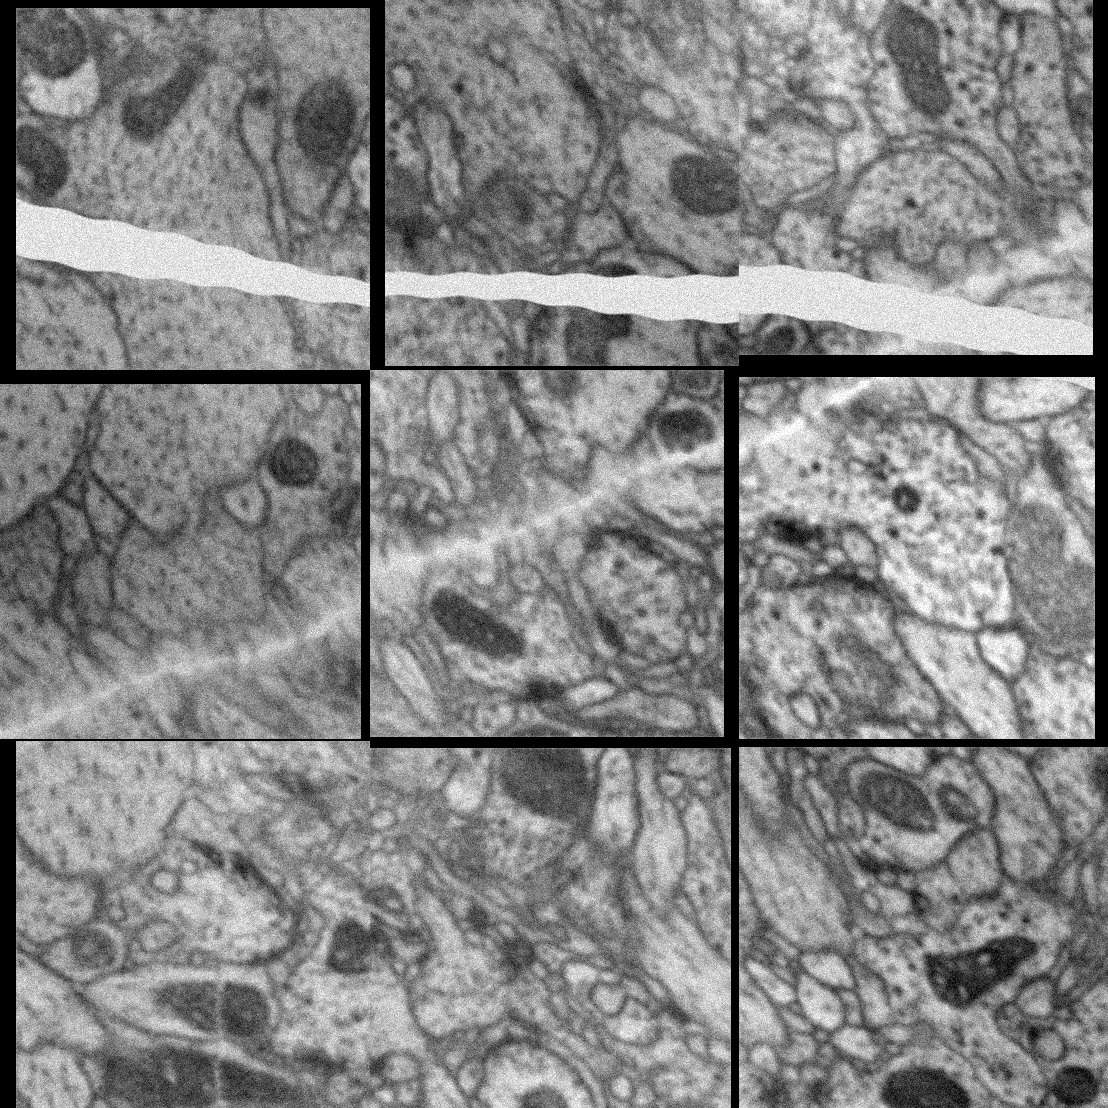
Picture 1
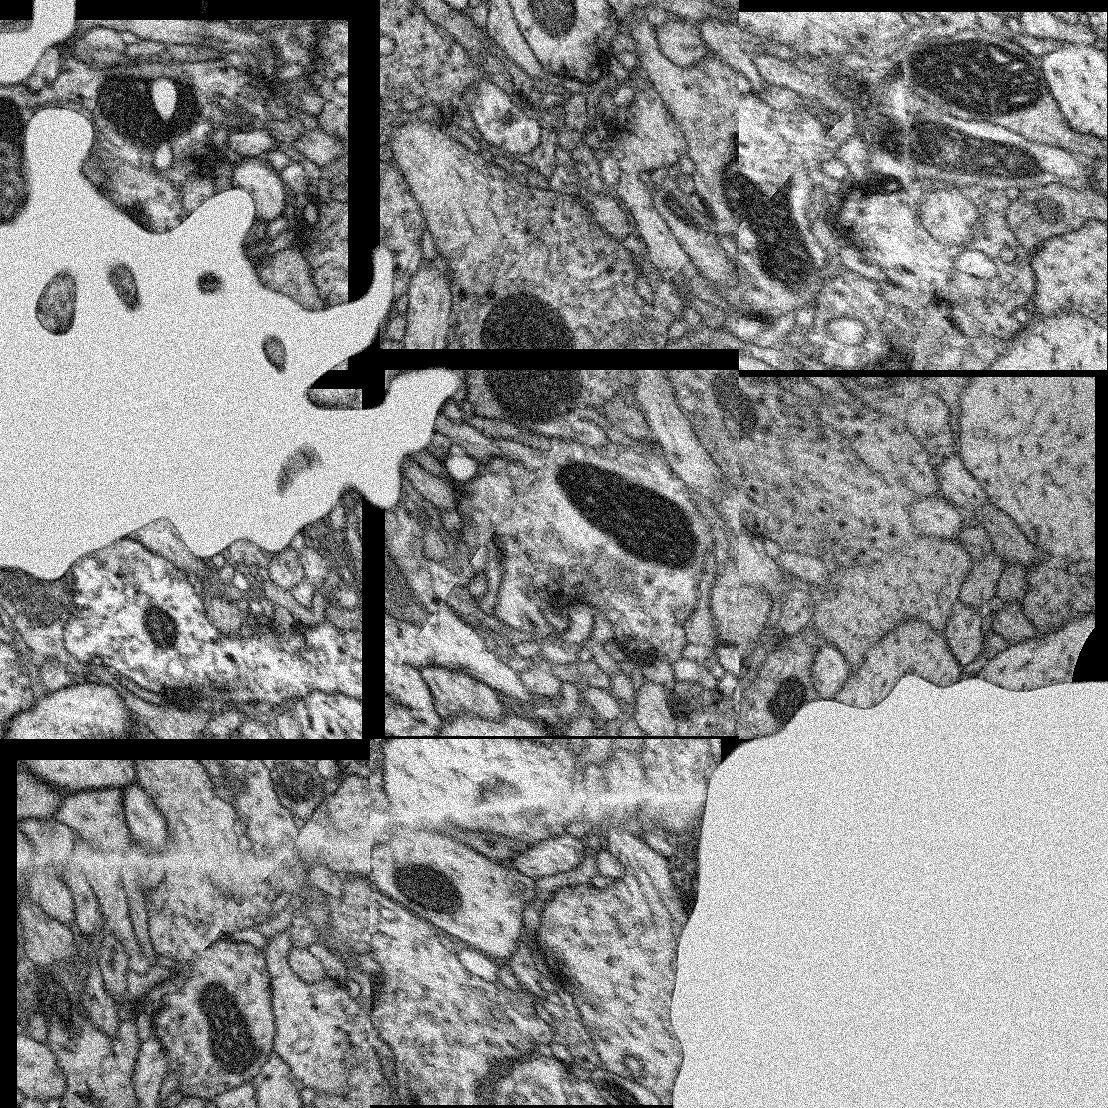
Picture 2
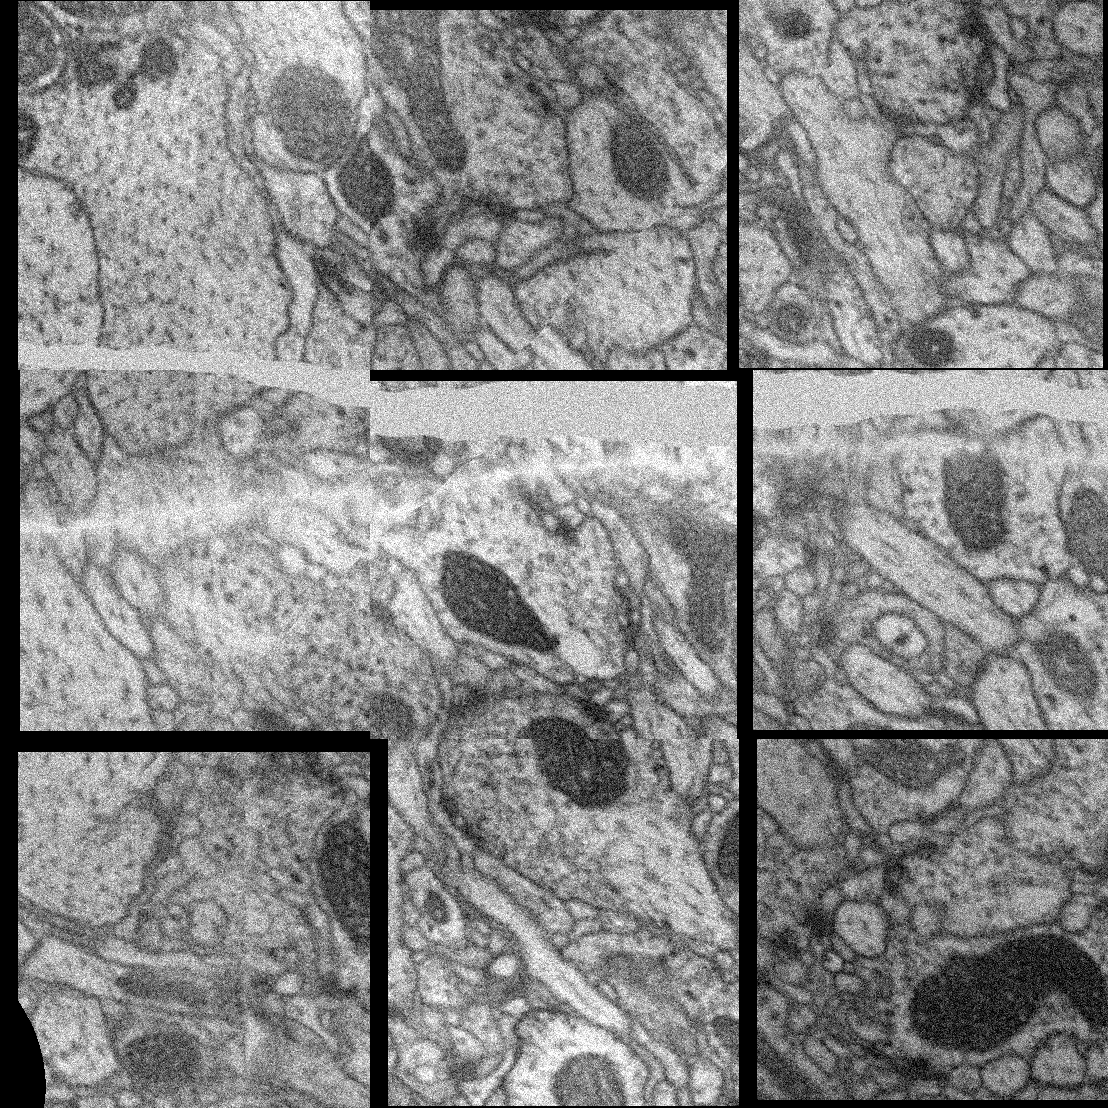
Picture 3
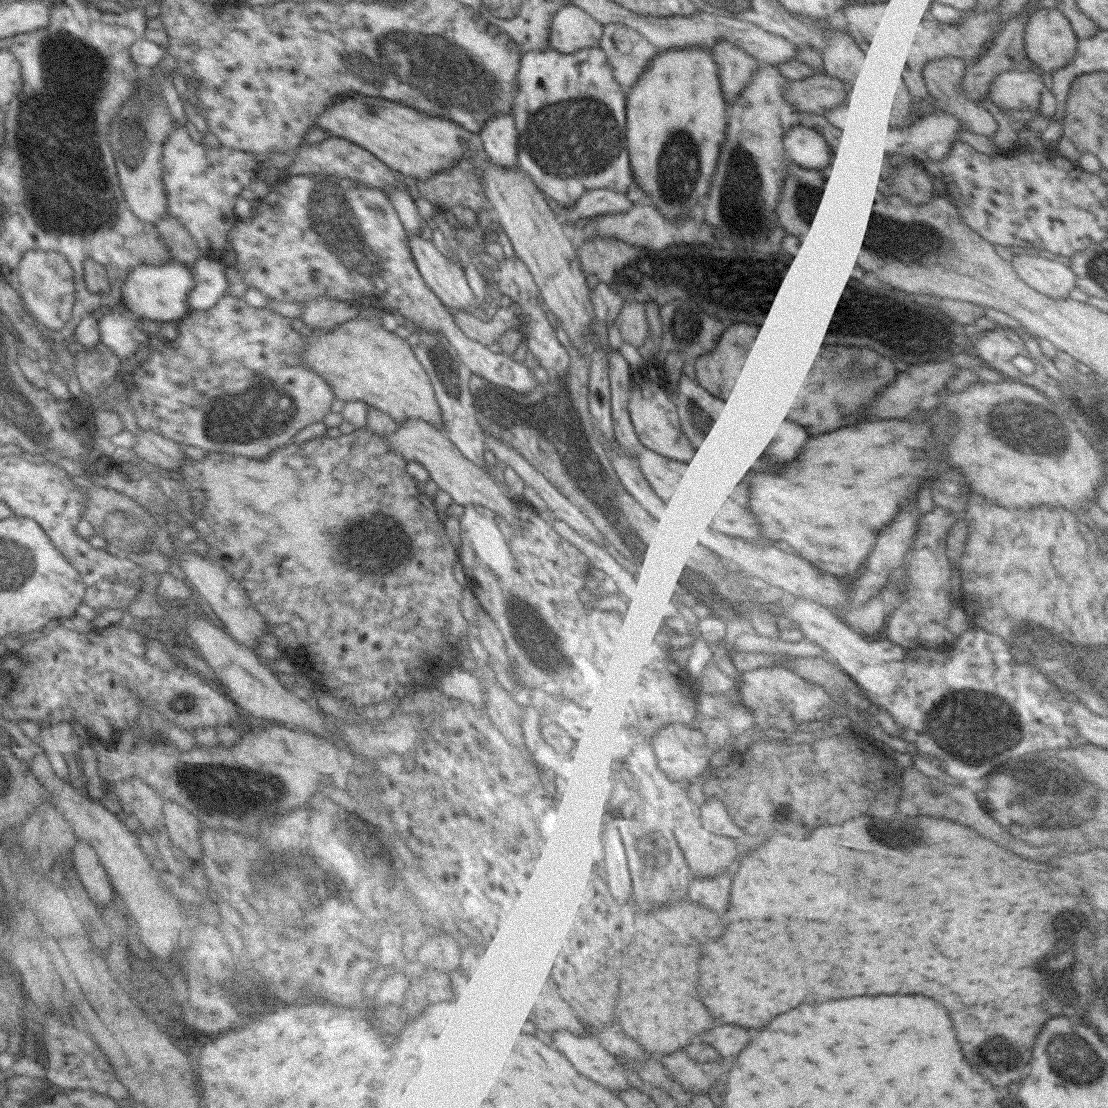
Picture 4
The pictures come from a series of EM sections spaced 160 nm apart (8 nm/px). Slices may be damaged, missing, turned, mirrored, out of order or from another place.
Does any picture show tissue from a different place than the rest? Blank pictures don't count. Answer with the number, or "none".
none

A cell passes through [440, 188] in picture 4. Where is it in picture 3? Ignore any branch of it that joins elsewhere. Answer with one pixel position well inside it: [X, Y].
[963, 657]

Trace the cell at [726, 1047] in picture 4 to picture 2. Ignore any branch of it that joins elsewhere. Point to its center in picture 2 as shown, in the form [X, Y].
[964, 629]

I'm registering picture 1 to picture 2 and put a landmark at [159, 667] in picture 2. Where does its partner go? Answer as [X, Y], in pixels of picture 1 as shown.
[911, 455]

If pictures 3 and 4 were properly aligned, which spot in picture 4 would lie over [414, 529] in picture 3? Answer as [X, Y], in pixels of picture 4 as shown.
[632, 734]

